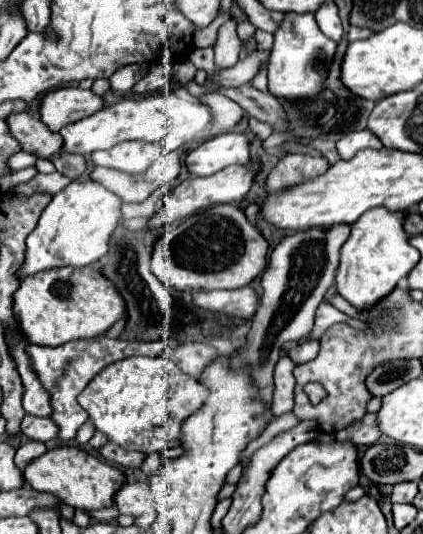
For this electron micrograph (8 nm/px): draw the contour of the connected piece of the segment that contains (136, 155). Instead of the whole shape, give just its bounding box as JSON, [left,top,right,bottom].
[91,141,155,173]

